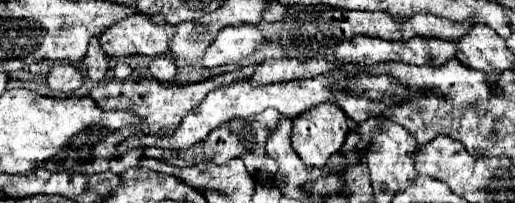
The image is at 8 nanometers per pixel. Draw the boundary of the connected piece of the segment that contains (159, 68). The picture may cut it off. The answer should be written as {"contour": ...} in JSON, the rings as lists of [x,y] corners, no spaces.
{"contour":[[[159,56],[159,58],[153,58],[151,64],[149,64],[149,72],[153,78],[161,80],[161,82],[169,82],[177,76],[177,68],[173,64],[173,60],[169,60],[167,56]]]}

